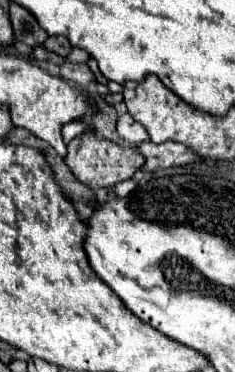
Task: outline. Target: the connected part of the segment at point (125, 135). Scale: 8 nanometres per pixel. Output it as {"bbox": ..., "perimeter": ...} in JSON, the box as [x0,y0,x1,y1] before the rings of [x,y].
{"bbox":[117,114,149,146],"perimeter":[[[129,114],[119,116],[119,120],[117,120],[117,134],[119,134],[125,142],[135,144],[135,146],[141,144],[141,142],[145,142],[145,140],[149,140],[147,130],[145,130],[143,126],[139,126]]]}

